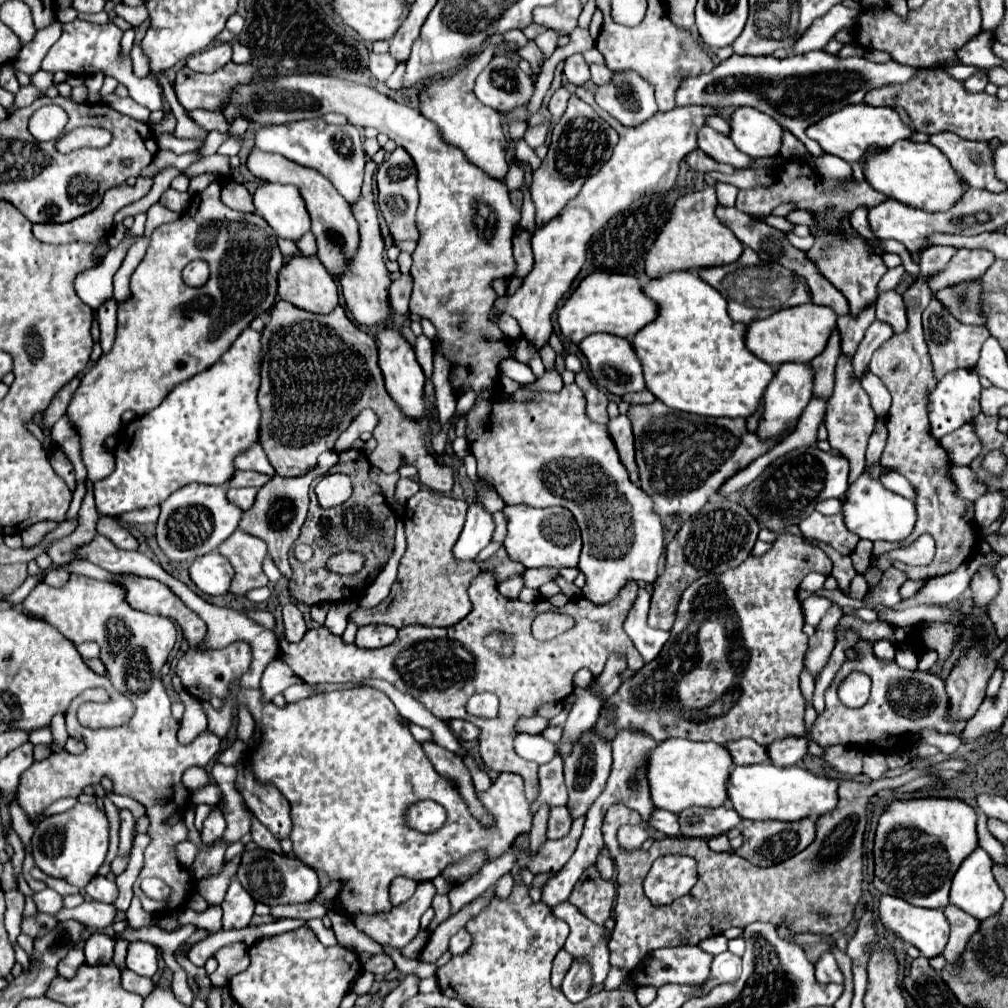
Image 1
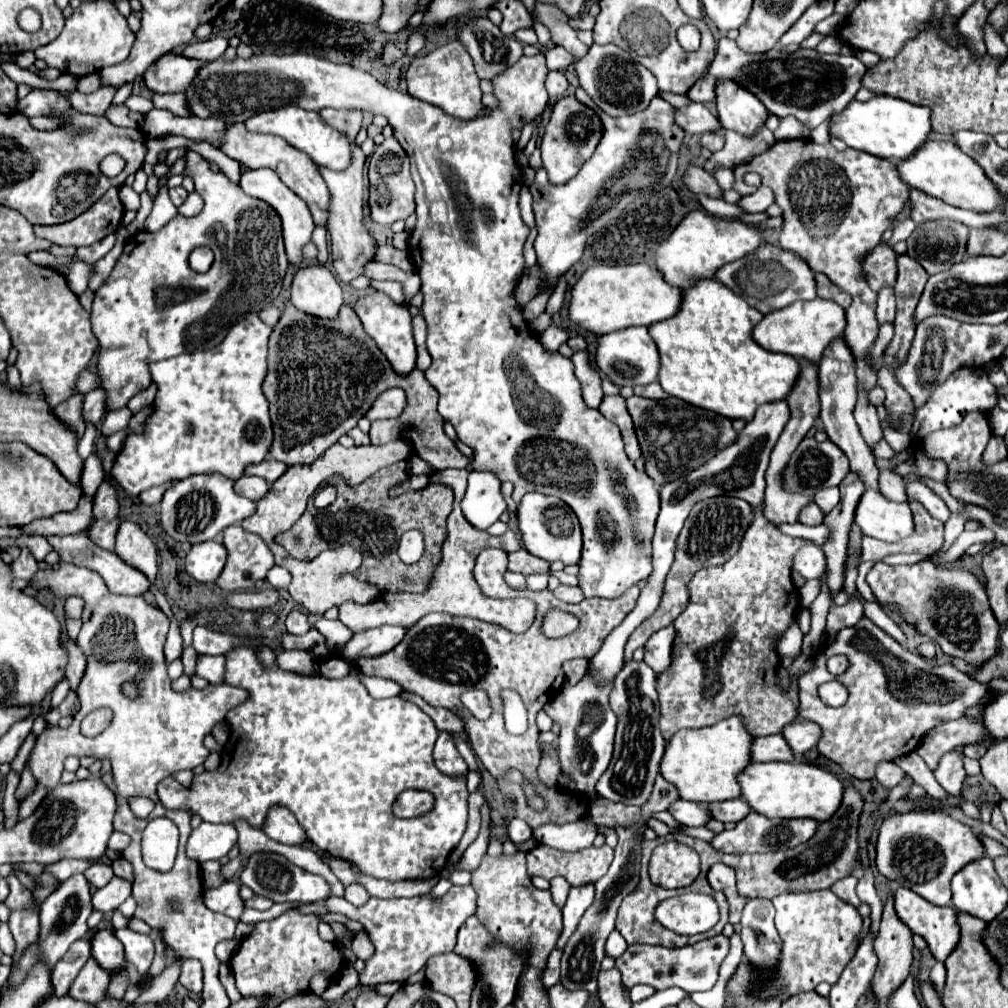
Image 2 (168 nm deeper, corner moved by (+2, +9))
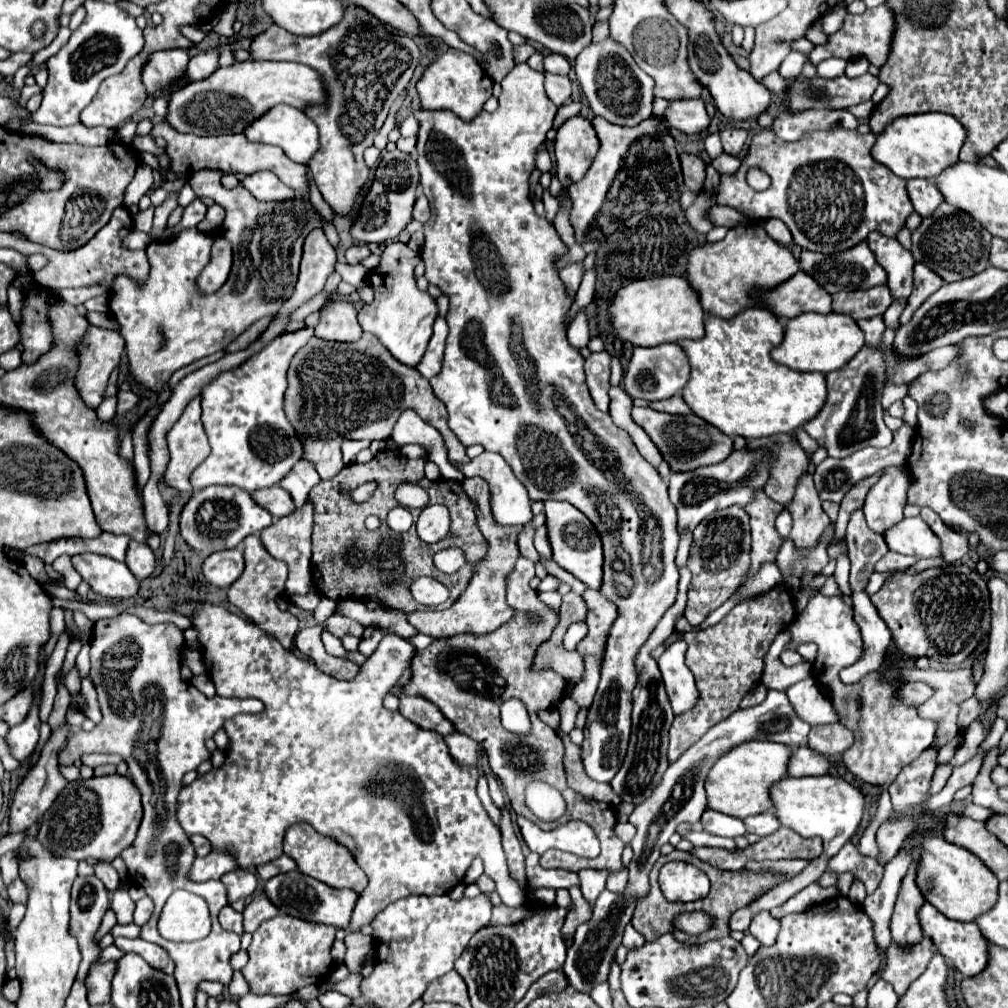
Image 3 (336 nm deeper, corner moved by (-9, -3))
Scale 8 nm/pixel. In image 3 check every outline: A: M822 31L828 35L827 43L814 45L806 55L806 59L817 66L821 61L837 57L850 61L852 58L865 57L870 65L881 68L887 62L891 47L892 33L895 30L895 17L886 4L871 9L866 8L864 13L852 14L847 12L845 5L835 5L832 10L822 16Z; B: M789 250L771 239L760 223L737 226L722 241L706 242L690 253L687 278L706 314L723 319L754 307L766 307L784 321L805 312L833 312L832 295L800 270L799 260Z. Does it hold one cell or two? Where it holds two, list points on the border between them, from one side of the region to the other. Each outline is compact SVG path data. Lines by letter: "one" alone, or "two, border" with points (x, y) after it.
A: two, border (848, 12), (839, 27), (828, 36)
B: two, border (800, 270), (763, 296), (762, 303), (765, 306)

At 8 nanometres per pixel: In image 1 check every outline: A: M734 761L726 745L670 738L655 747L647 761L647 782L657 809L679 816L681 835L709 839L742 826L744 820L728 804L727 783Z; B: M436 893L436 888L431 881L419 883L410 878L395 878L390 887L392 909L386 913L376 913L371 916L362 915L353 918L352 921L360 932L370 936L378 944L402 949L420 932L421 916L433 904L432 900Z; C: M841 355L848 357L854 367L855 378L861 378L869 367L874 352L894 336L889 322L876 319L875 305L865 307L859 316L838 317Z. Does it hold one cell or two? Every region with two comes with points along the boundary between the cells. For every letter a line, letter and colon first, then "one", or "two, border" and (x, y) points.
A: two, border (727, 804), (725, 803), (717, 807), (687, 807), (678, 814)
B: two, border (419, 883), (407, 899), (392, 905)
C: two, border (875, 319), (865, 329), (852, 361)

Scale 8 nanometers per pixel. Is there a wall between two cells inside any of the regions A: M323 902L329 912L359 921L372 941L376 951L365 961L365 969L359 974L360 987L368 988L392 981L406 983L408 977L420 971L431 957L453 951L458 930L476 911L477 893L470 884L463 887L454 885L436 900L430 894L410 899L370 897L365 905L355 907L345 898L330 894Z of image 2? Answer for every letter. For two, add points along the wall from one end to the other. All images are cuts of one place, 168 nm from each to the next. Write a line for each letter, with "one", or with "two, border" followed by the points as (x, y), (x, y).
A: one

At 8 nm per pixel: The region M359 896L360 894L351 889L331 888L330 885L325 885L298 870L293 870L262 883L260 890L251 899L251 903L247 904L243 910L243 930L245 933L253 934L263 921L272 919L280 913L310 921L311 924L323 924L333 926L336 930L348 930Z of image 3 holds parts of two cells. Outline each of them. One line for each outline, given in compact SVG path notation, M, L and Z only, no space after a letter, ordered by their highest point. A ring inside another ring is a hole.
M298 870L271 878L270 881L262 883L260 890L266 894L280 913L310 921L311 924L333 926L336 930L348 930L353 910L360 896L351 889L331 888L330 885L325 885Z
M261 890L254 894L251 903L247 904L243 910L243 930L245 933L253 934L259 925L266 919L272 919L280 912L277 907L271 903L270 899Z

